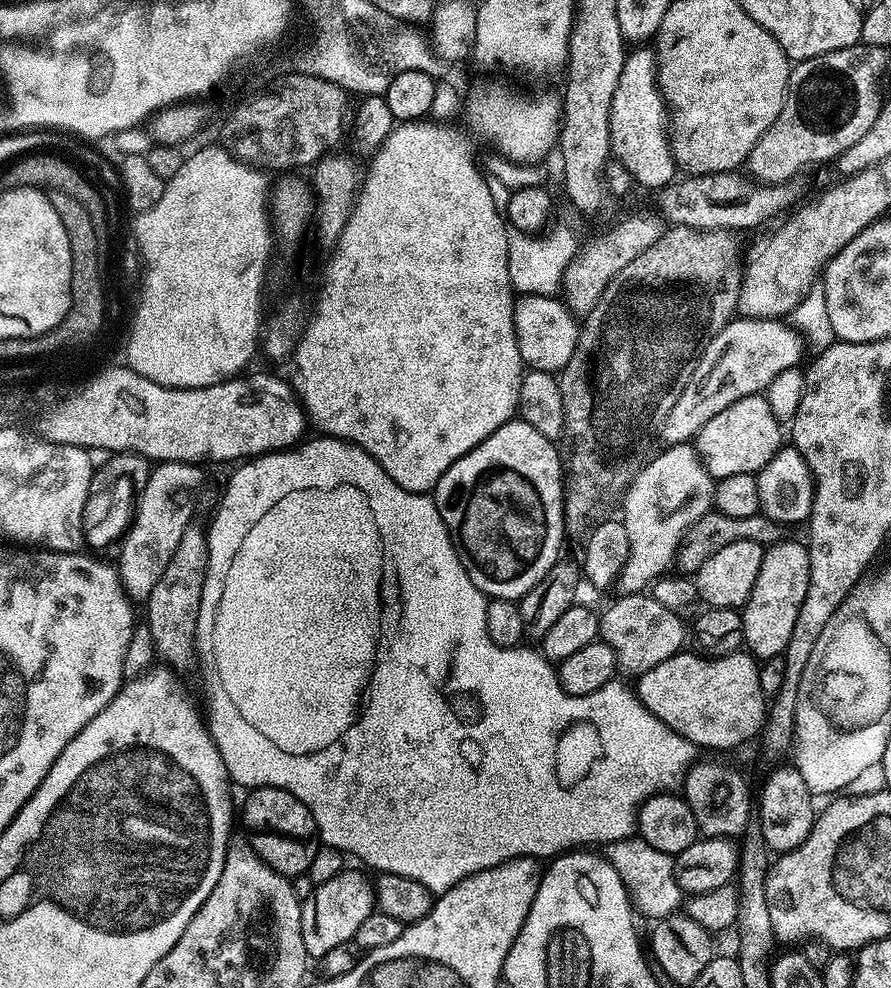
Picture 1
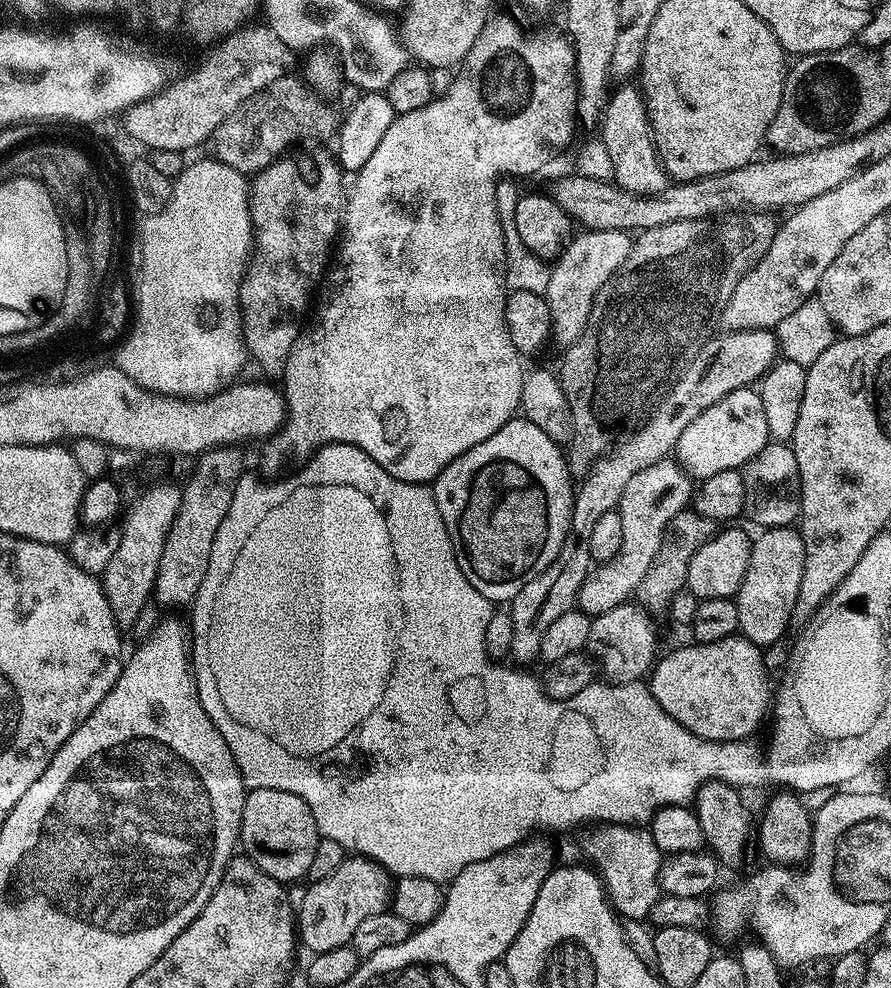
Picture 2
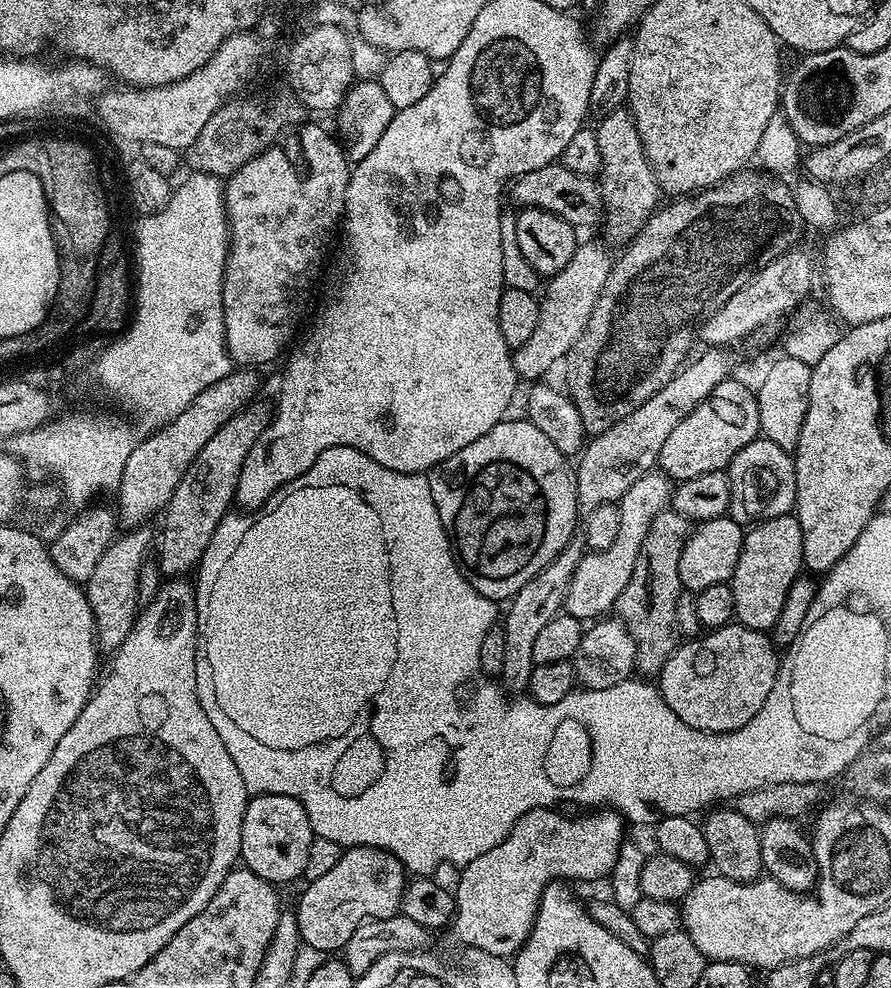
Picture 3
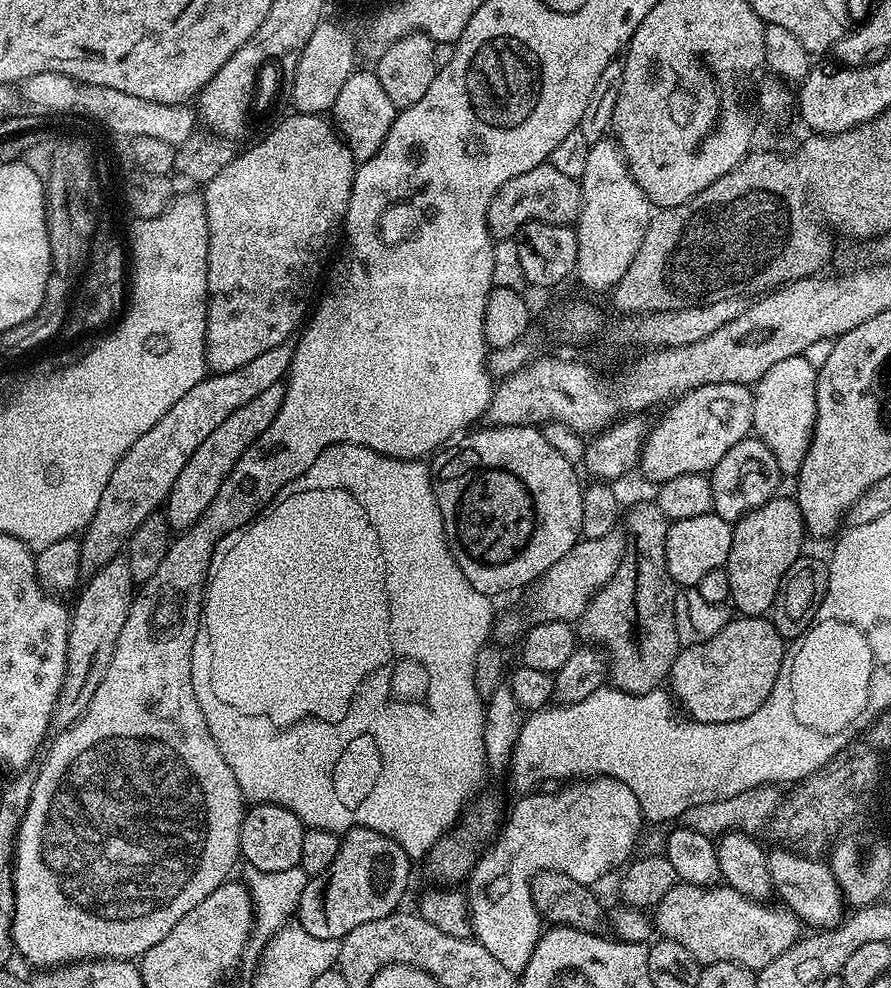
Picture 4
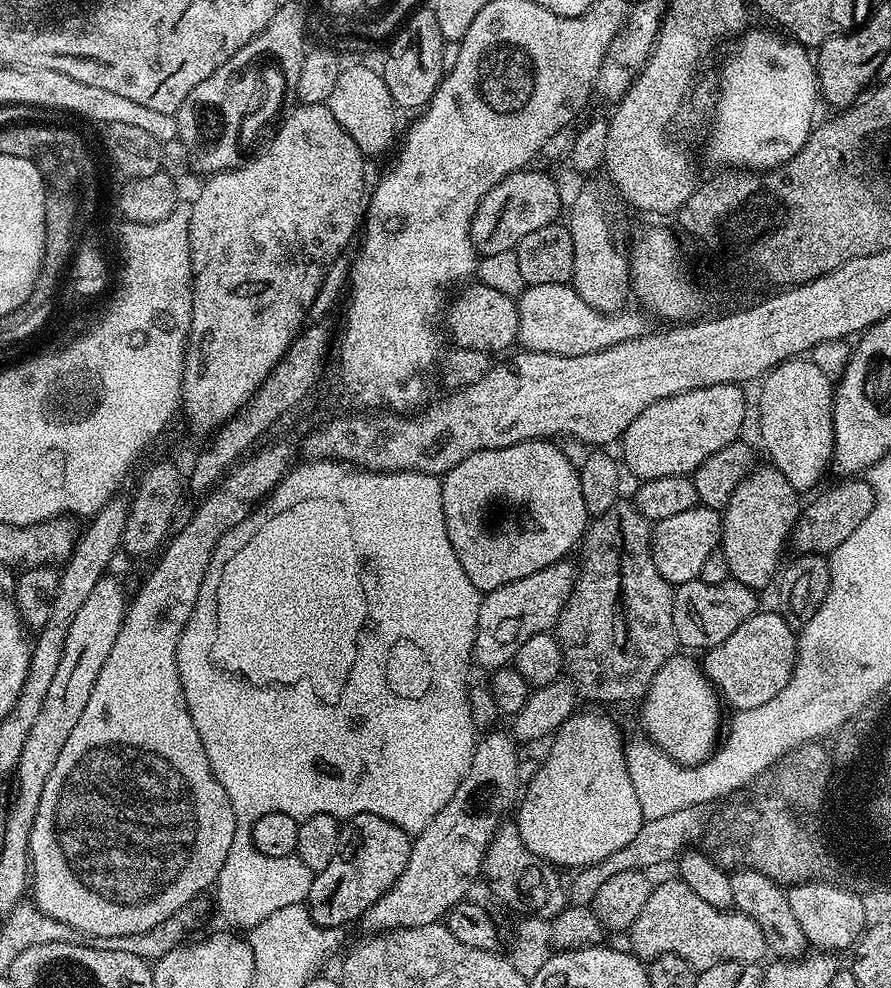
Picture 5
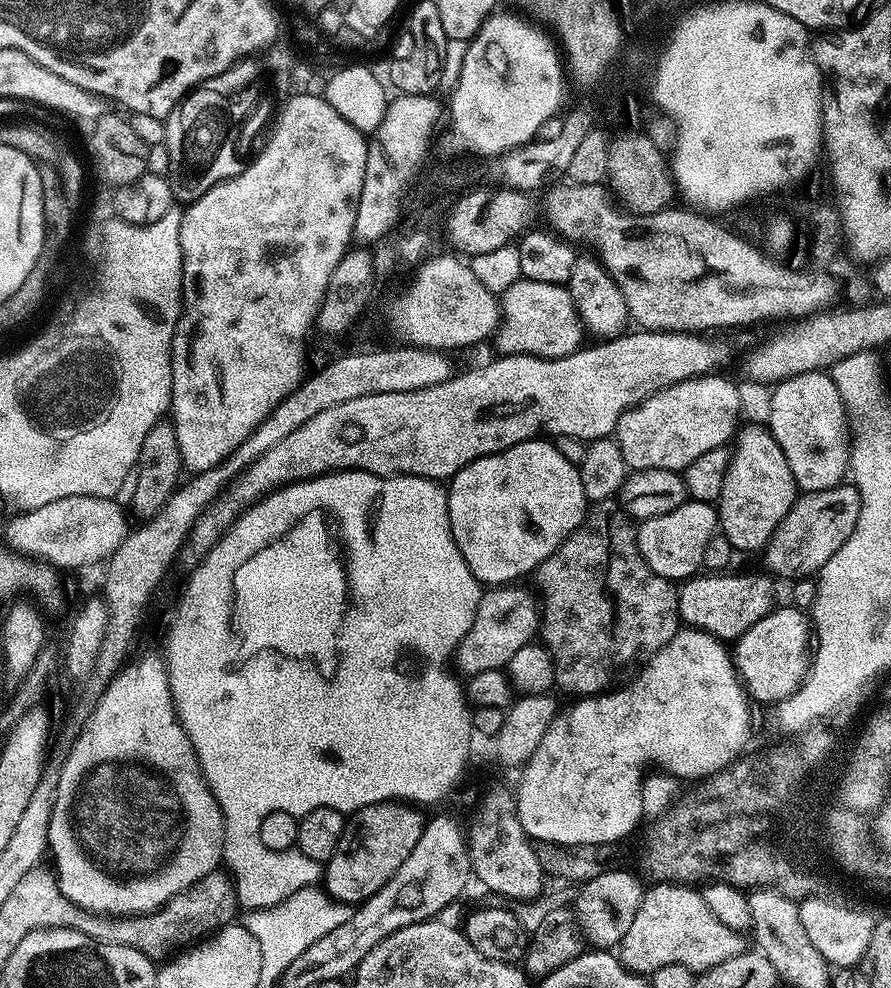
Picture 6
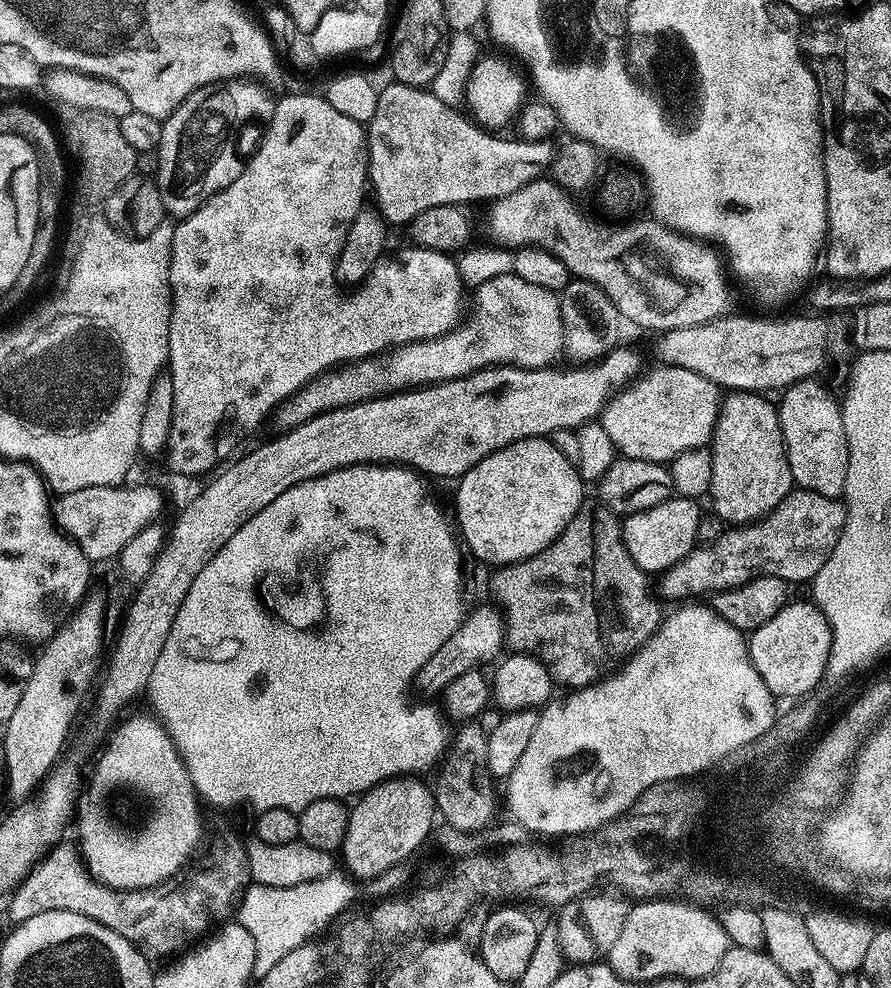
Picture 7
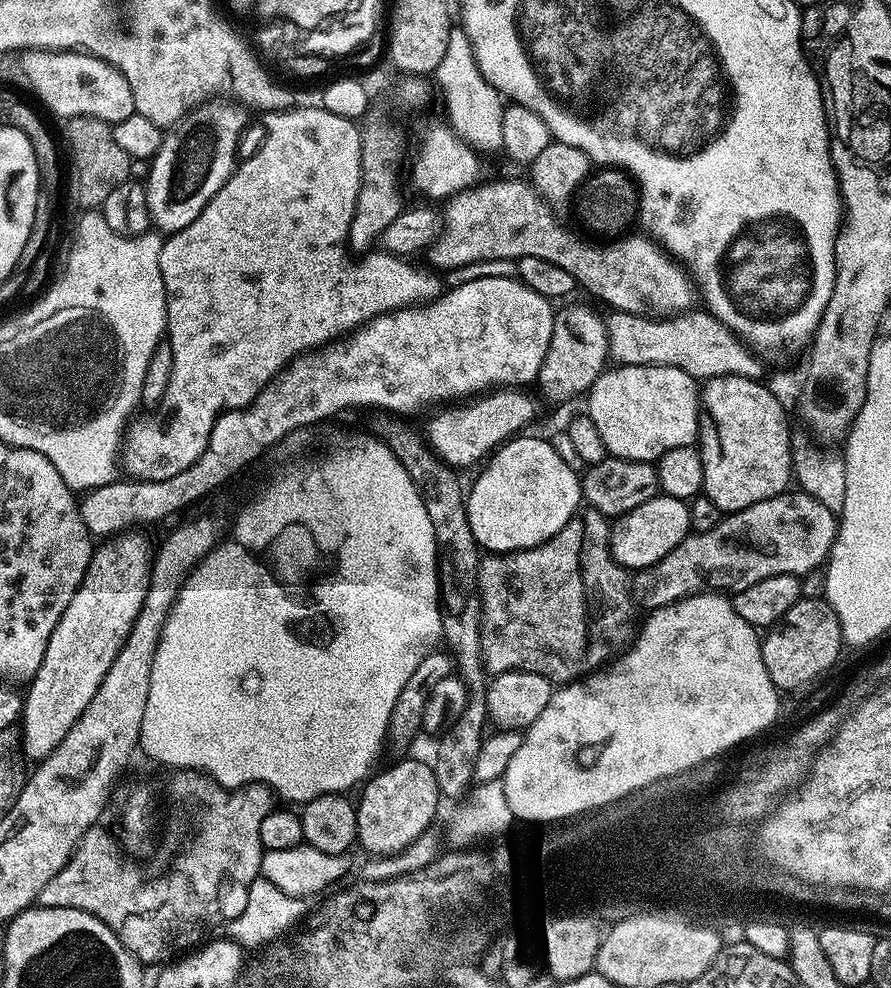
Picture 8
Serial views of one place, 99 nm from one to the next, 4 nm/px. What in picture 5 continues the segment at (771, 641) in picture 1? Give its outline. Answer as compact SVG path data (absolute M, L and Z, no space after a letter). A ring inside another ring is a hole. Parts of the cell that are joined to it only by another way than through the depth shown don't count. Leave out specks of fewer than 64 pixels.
M773 466L760 467L753 467L722 510L722 550L730 566L730 577L753 590L766 587L772 575L777 575L784 544L786 548L802 511L801 493L782 473Z

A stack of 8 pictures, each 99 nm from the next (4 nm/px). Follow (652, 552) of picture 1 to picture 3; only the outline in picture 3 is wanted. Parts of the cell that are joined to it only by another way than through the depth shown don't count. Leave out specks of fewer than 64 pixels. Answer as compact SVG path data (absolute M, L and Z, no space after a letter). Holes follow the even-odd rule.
M653 470L642 478L638 478L638 482L634 482L634 486L626 490L624 497L618 502L622 514L618 538L614 538L614 546L610 546L610 550L605 552L585 551L572 576L572 585L568 587L568 595L564 598L563 611L567 615L581 622L592 622L615 609L618 594L626 590L634 574L638 554L650 530L650 522L659 512L669 507L673 487L673 481L669 480L663 472Z

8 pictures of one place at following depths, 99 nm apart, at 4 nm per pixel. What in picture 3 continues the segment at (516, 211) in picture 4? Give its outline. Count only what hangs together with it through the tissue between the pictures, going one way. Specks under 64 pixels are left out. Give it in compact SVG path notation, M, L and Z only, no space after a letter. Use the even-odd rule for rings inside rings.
M560 162L515 177L510 184L510 196L511 192L516 206L548 210L550 214L558 214L558 218L570 222L577 230L588 228L591 224L599 225L602 220L602 201L597 181L591 176L572 173Z

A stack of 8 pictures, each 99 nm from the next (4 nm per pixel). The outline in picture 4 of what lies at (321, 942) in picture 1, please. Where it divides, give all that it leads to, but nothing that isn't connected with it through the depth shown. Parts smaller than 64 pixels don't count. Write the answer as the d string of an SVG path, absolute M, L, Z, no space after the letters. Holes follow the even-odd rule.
M352 828L349 832L343 833L338 858L334 858L327 873L311 877L302 891L298 909L299 924L306 930L306 934L314 934L314 938L341 941L357 926L363 926L365 922L374 922L374 918L386 918L401 907L400 899L408 888L408 864L410 858L406 850L402 850L398 842L386 838L386 834L378 834L369 828Z

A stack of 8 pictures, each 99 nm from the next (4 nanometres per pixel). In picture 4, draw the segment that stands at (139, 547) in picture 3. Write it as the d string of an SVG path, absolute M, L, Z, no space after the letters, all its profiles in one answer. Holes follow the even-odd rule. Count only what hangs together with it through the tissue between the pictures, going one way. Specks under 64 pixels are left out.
M124 558L110 561L94 575L87 577L79 592L76 609L73 607L70 612L68 665L64 675L64 688L58 694L54 717L55 727L60 730L74 723L87 710L90 698L94 698L94 690L98 690L98 682L102 682L106 674L106 666L110 666L110 658L114 658L114 646L118 642L118 634L122 634L122 626L126 623L126 614L130 610L134 595L130 566Z

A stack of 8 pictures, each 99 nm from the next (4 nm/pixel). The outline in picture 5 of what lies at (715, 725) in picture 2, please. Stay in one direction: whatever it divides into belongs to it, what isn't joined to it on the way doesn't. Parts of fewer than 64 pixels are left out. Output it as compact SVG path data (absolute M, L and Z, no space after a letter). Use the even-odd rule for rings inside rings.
M758 610L724 644L708 648L703 653L702 667L705 676L712 681L712 687L722 697L723 703L736 712L754 710L762 702L770 702L786 682L790 682L796 665L798 636L787 619L779 611Z

